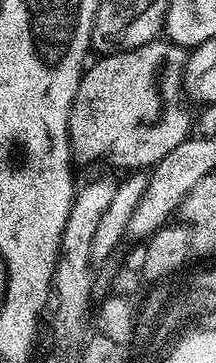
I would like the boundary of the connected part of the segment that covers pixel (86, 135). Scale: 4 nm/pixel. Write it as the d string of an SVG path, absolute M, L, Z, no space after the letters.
M157 38L146 42L137 48L125 48L123 50L112 50L107 54L101 55L97 64L89 63L85 67L78 86L78 94L72 103L72 114L68 120L68 136L72 139L72 154L77 161L80 160L84 164L88 164L91 160L100 160L103 156L108 156L108 160L116 168L128 168L124 170L148 170L151 169L162 158L166 158L170 154L170 150L174 150L174 146L178 146L184 140L187 140L194 128L194 112L188 109L188 104L184 101L186 97L186 69L188 66L189 53L180 44L174 44L167 38Z

